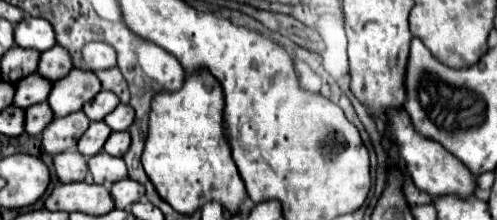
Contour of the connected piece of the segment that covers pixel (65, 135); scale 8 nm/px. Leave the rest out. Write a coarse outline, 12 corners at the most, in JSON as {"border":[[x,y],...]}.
{"border":[[82,110],[54,118],[42,132],[52,156],[76,148],[90,120]]}

